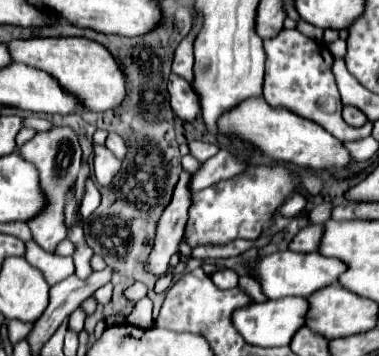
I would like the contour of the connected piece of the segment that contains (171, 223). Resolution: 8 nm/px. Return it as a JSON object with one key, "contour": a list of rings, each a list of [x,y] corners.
{"contour":[[[183,172],[175,186],[171,204],[165,208],[159,220],[155,244],[147,260],[147,270],[155,276],[165,274],[169,266],[169,258],[179,250],[181,234],[185,232],[185,222],[189,218],[189,202],[191,202],[189,182],[191,182],[191,174]]]}

